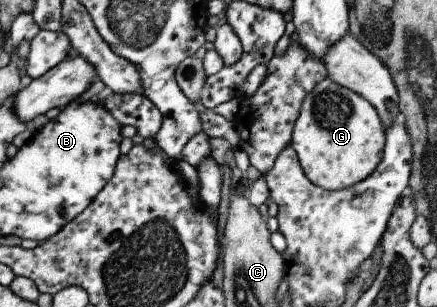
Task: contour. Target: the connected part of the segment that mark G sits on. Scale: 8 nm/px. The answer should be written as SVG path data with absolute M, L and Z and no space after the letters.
M328 75L303 96L297 119L292 127L289 147L295 152L300 170L316 186L324 190L342 190L365 179L379 163L384 133L374 109L361 96L333 83Z

